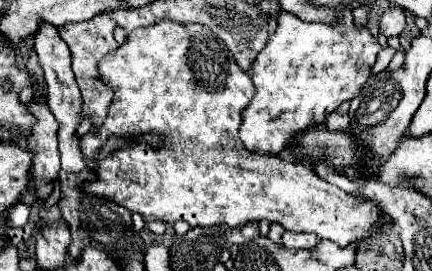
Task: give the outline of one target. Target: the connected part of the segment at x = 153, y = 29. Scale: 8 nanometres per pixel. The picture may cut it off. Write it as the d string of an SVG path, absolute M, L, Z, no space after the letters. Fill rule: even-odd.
M158 21L150 27L142 27L142 29L136 29L136 31L130 31L126 35L126 41L114 49L112 53L106 53L100 61L100 75L102 75L102 81L106 81L108 85L112 85L114 89L114 97L112 97L112 105L108 107L106 119L98 129L98 133L94 135L84 135L82 141L80 141L80 147L82 147L82 153L86 155L86 159L90 161L96 161L98 167L96 167L96 175L98 179L94 183L86 183L84 189L86 193L94 193L94 195L102 195L102 197L108 197L112 201L116 201L118 205L124 205L126 209L130 209L132 213L140 213L144 219L158 219L162 223L174 223L178 219L190 223L192 227L212 227L212 225L220 225L220 223L226 223L230 227L242 227L250 221L262 221L262 219L268 219L270 223L280 223L284 229L288 231L310 231L310 233L316 233L320 239L330 239L334 243L338 243L340 247L344 245L350 245L350 243L358 243L362 239L370 239L378 233L378 229L388 221L388 215L382 211L382 207L376 203L376 201L370 201L370 199L362 199L358 195L350 195L342 189L338 189L336 185L330 185L328 181L320 179L314 169L302 165L302 163L290 163L290 161L284 161L280 157L274 157L274 155L262 155L262 153L250 153L240 137L238 137L238 129L240 129L240 123L242 123L242 111L248 107L250 99L254 97L254 83L250 79L248 73L244 73L232 53L226 49L226 45L222 45L222 41L218 41L218 37L214 37L214 33L210 33L210 29L206 29L204 25L200 23L190 23L190 25L182 25L182 23L176 23L176 21ZM148 131L158 131L166 137L166 143L154 151L152 147L148 145L138 145L138 143L130 143L122 149L118 149L116 153L108 155L106 159L98 159L98 149L100 149L100 139L107 140L109 136L106 133L118 133L118 135L130 135L132 137L138 133L148 133Z

